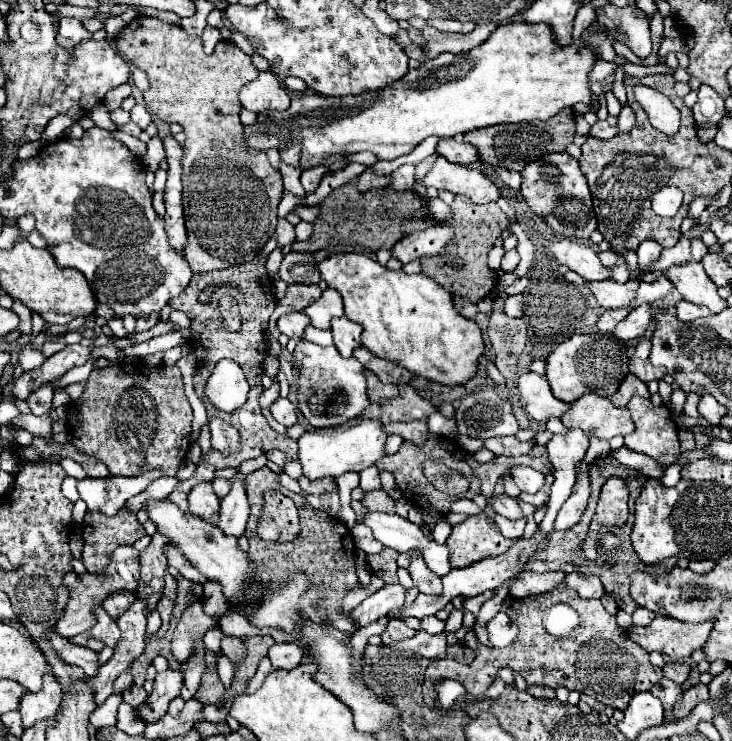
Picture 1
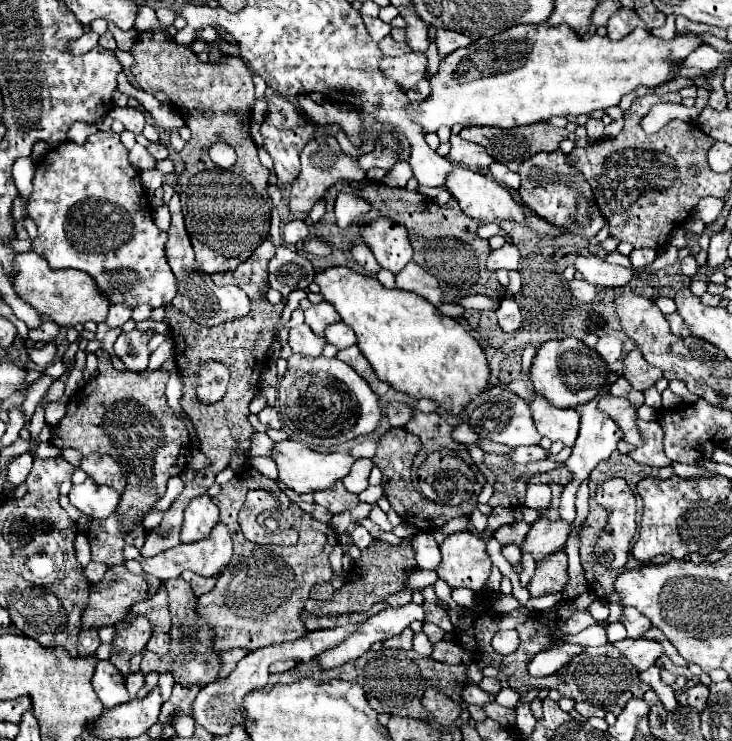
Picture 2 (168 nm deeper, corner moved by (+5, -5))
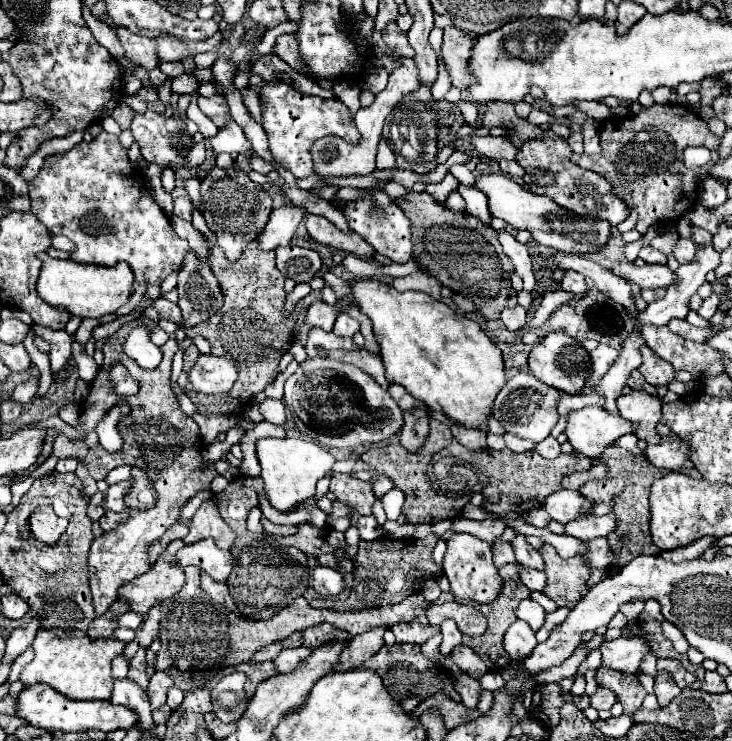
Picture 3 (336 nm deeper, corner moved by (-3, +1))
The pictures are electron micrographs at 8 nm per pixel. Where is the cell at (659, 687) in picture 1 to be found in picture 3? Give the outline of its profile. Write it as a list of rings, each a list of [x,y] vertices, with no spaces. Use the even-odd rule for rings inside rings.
[[[658,672],[656,684],[654,684],[654,692],[656,692],[656,696],[658,696],[660,706],[668,706],[670,700],[680,694],[680,688],[676,686],[672,674],[668,674],[668,672]]]

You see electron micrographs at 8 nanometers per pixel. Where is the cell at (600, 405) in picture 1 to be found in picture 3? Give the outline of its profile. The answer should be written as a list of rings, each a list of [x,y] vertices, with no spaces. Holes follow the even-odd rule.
[[[632,390],[630,394],[620,396],[616,404],[622,418],[630,422],[638,422],[638,430],[636,430],[638,438],[646,440],[648,444],[660,442],[660,434],[656,432],[656,426],[660,422],[662,400],[658,396],[652,396],[644,390]]]

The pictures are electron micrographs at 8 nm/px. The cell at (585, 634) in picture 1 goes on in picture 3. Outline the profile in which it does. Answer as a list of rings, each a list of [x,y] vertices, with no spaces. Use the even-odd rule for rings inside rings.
[[[598,668],[596,680],[598,680],[598,686],[610,688],[618,696],[626,714],[632,714],[642,706],[646,690],[642,688],[642,684],[638,682],[636,676],[620,674],[620,672],[608,670],[608,668]]]

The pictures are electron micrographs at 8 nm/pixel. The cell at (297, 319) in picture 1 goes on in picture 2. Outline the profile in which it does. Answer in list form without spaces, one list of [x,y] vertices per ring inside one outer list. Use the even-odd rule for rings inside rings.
[[[300,324],[300,326],[290,328],[288,344],[290,344],[292,352],[304,354],[304,356],[320,356],[326,340],[318,338],[306,324]]]

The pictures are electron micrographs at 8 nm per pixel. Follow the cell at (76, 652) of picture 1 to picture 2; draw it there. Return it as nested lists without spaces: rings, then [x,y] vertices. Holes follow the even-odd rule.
[[[110,660],[96,662],[92,686],[94,686],[98,698],[102,700],[104,708],[114,708],[114,706],[130,700],[126,686],[124,686],[124,678],[118,674],[118,670],[114,668],[114,664]]]

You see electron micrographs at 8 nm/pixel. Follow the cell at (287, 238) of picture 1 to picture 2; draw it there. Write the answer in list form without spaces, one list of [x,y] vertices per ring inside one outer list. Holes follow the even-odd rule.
[[[292,220],[284,226],[282,240],[284,240],[286,246],[290,246],[290,244],[296,244],[296,242],[304,240],[306,236],[308,236],[308,226],[302,220]]]

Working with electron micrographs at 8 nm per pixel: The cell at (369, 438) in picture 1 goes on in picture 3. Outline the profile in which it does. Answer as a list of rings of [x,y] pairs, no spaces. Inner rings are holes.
[[[262,438],[256,442],[256,456],[266,496],[276,510],[288,510],[296,502],[314,498],[316,482],[324,478],[336,462],[330,452],[300,438]]]

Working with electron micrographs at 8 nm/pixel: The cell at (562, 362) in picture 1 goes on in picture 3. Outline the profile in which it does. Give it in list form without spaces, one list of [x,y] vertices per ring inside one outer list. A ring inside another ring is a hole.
[[[550,332],[536,346],[532,346],[528,368],[540,382],[554,386],[566,394],[580,394],[586,378],[590,376],[590,354],[564,332]]]

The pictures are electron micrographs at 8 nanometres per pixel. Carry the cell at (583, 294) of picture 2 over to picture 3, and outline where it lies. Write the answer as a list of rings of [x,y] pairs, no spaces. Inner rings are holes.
[[[574,270],[564,272],[564,278],[562,278],[560,286],[562,286],[564,292],[584,292],[588,288],[584,276],[578,274],[578,272],[574,272]]]

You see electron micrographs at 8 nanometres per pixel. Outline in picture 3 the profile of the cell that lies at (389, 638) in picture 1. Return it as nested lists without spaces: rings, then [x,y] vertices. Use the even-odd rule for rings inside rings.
[[[408,622],[408,624],[394,624],[390,628],[396,636],[396,642],[410,642],[410,644],[424,644],[428,638],[440,632],[436,626],[424,626],[418,622]]]

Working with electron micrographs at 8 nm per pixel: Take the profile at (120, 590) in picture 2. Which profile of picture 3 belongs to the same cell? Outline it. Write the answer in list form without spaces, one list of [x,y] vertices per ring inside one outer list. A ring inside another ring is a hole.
[[[162,554],[152,570],[136,576],[132,582],[120,588],[122,598],[132,602],[132,610],[146,616],[148,610],[180,592],[184,586],[184,570],[176,564],[176,558],[170,554]]]

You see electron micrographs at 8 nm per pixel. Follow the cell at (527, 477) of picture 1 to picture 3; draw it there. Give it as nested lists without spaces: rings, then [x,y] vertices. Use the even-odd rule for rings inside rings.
[[[560,490],[546,498],[544,508],[552,516],[552,520],[568,524],[568,520],[576,520],[576,516],[588,516],[592,510],[592,502],[580,492]]]

